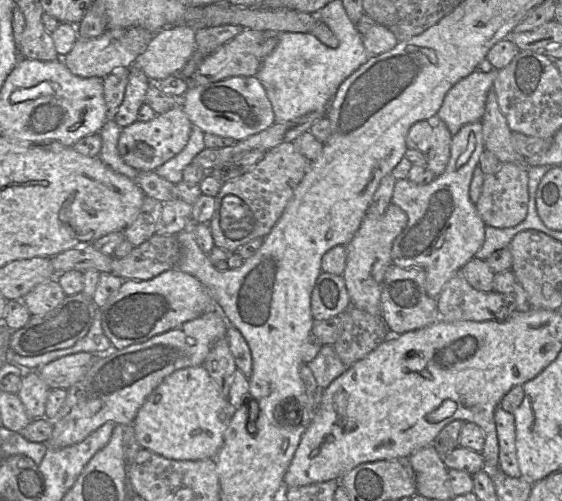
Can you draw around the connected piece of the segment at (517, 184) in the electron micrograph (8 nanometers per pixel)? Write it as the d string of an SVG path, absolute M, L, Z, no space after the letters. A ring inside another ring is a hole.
M502 163L498 171L485 175L477 201L477 213L486 226L509 228L522 222L528 211L528 169L514 163Z

